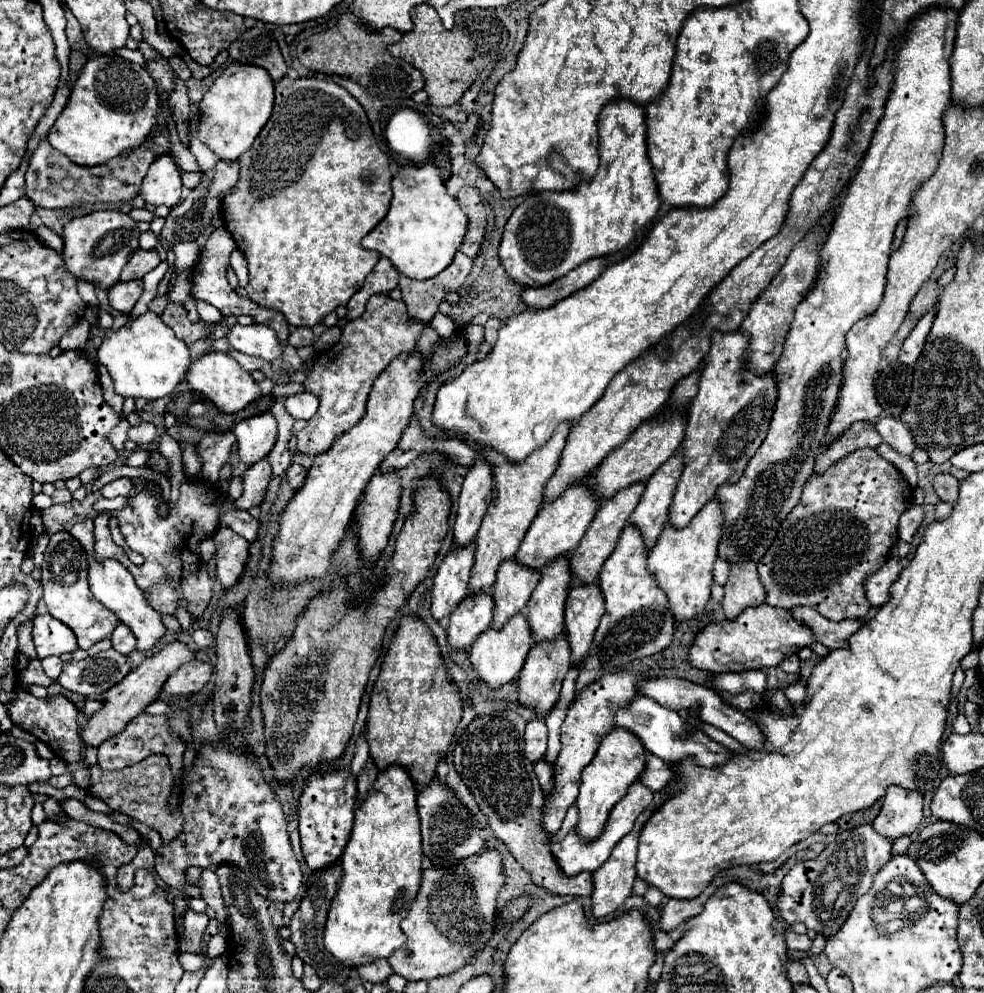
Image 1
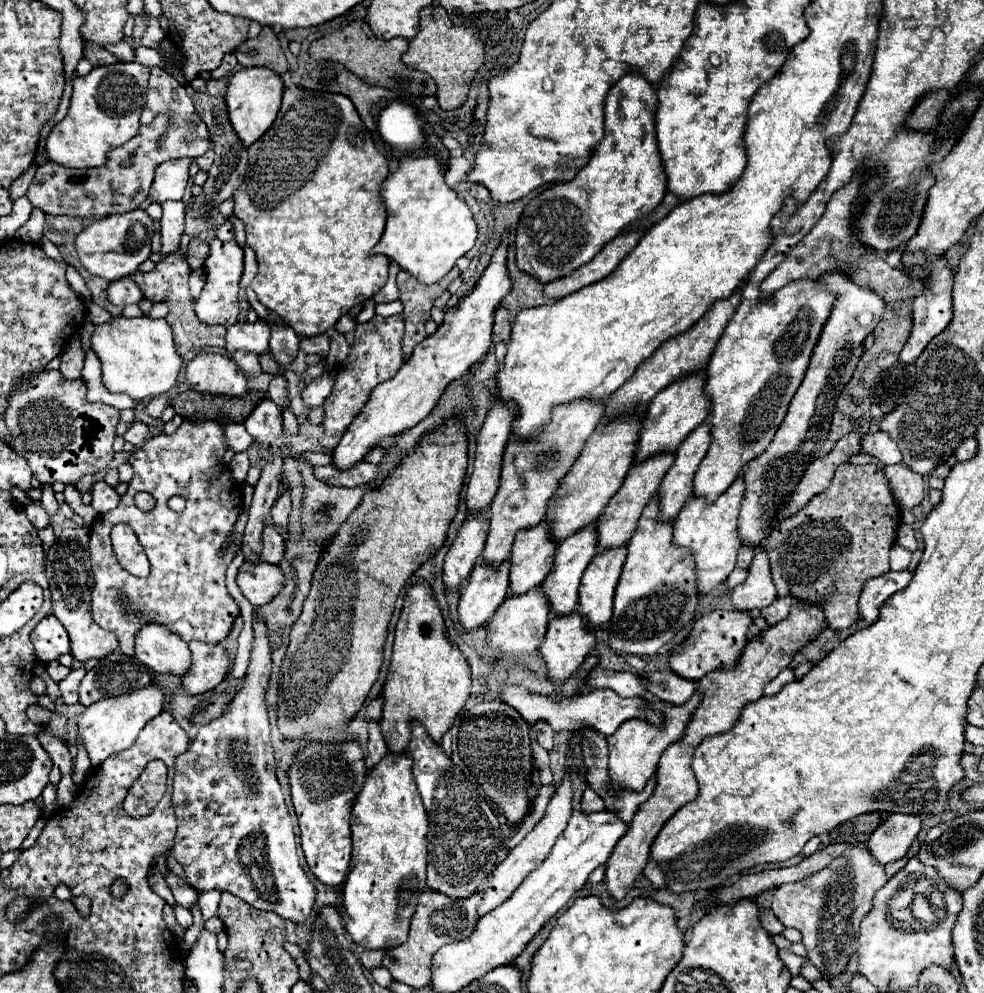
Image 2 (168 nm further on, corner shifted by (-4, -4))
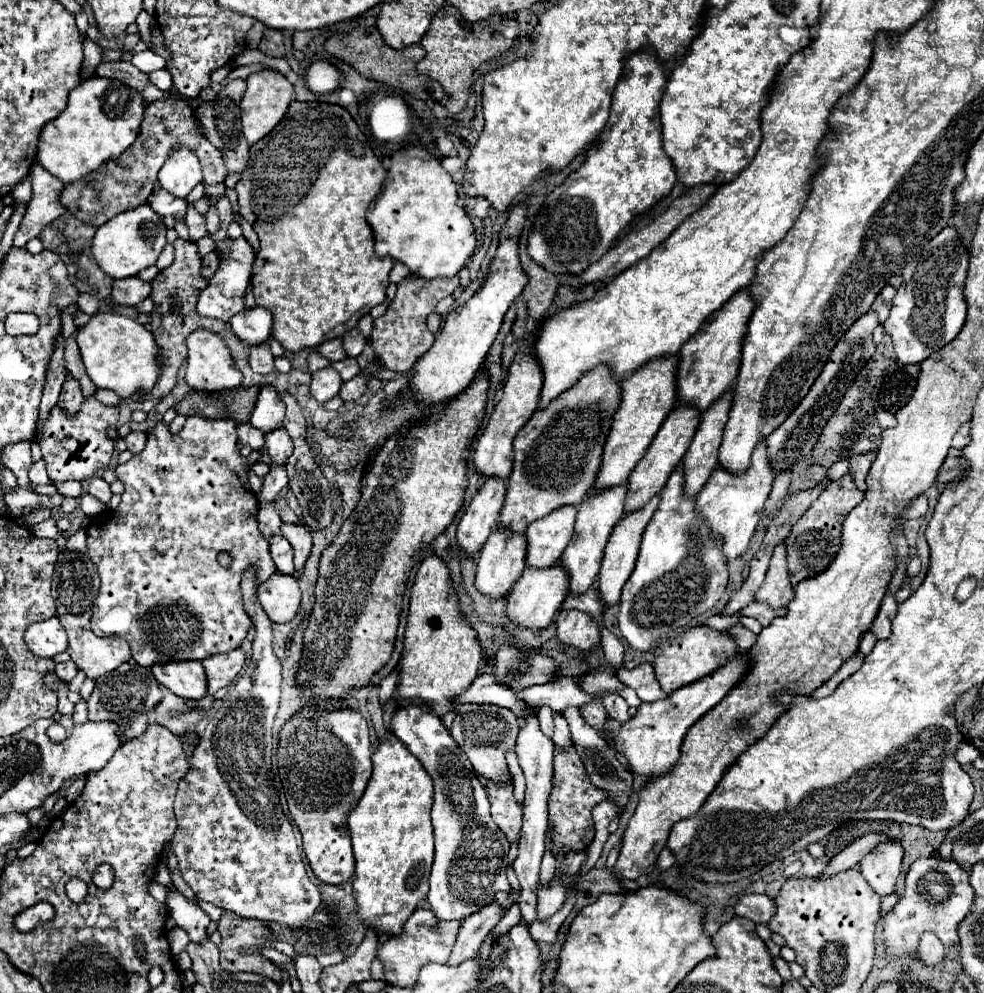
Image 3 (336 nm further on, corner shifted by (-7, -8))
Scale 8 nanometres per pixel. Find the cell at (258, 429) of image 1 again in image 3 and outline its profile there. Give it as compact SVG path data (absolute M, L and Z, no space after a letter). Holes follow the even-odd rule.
M262 386L260 394L258 394L256 408L250 418L250 424L254 428L262 430L264 434L268 434L276 428L282 428L284 412L286 412L286 406L282 404L280 394L272 386Z

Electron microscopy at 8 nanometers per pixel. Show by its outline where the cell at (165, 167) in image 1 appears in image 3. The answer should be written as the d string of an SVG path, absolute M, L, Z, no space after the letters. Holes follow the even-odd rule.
M180 148L160 168L158 182L172 196L186 198L190 190L198 182L202 182L202 170L198 164L198 156L194 152L188 152L188 148Z

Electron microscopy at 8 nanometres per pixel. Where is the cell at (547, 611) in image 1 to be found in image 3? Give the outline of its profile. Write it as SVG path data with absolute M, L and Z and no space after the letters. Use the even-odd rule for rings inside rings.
M626 484L604 490L602 496L594 496L594 500L586 498L578 506L574 536L572 536L570 544L566 546L566 550L562 554L562 566L568 572L568 594L570 596L584 594L596 582L596 574L598 574L598 568L600 568L604 546L606 546L606 542L608 542L608 538L612 534L612 528L622 518L624 496L626 496Z

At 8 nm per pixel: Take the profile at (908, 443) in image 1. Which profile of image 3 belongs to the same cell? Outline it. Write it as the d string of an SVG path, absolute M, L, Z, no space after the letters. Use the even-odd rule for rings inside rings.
M866 452L866 454L856 454L850 458L850 474L860 490L866 490L866 474L876 460L876 452Z

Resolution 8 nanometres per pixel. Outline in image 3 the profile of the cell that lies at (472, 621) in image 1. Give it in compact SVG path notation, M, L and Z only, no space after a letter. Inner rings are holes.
M494 528L476 560L476 580L474 580L476 590L492 600L506 598L512 584L524 572L526 564L522 564L522 552L526 552L526 548L522 548L522 536L502 536L502 532Z

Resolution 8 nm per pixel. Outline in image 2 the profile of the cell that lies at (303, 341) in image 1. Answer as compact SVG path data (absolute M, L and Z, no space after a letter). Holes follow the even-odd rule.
M319 334L313 338L301 338L301 350L305 354L319 354L319 356L327 356L329 352L329 336L327 334Z

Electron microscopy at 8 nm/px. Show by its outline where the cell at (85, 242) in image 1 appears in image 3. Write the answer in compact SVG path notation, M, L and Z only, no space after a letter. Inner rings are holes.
M148 204L138 206L130 212L118 214L106 224L102 224L92 240L92 258L112 280L136 276L140 270L154 266L162 248L166 244L166 226L162 216L158 216Z

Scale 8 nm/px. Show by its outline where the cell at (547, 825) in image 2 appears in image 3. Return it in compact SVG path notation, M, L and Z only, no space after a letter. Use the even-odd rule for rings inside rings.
M492 900L490 904L486 904L486 908L482 908L480 912L474 912L470 918L466 918L460 926L454 950L448 958L448 964L458 964L466 958L474 956L474 952L478 952L484 938L504 918L504 914L506 914L506 908L502 908L498 902Z

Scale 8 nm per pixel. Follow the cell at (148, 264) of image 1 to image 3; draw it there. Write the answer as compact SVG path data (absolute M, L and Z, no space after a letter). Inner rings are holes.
M178 238L176 240L176 258L174 262L162 270L154 280L152 280L152 302L154 302L154 310L150 314L150 326L152 326L152 334L158 342L158 346L162 348L162 364L164 364L164 370L162 370L162 376L158 380L158 384L154 386L154 392L146 392L146 396L136 396L134 400L142 398L150 398L150 400L160 400L164 398L166 394L170 394L170 390L174 388L176 384L176 374L178 374L178 368L182 366L182 362L186 360L188 356L188 348L186 348L186 338L188 334L192 334L194 330L200 330L200 328L208 328L210 332L216 332L222 336L224 344L230 348L232 352L232 358L234 360L248 360L250 358L250 346L248 344L242 344L242 340L238 340L234 336L234 332L230 332L230 324L222 324L218 320L202 320L202 316L198 316L196 312L196 302L198 302L198 296L202 292L202 288L206 288L206 280L202 280L198 276L198 270L202 266L202 260L198 256L198 250L196 250L196 244L192 240L182 240Z

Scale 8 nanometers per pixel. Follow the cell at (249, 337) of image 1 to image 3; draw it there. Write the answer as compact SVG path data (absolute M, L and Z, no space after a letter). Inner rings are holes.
M260 306L242 310L238 316L232 316L230 324L232 324L232 332L248 346L264 344L272 332L272 316L266 308Z

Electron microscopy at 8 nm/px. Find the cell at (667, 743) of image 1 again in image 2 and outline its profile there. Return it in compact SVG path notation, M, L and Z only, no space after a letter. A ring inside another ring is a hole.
M503 684L503 688L499 690L499 700L507 702L509 706L513 706L527 722L537 722L537 720L545 720L549 722L549 726L553 728L553 732L575 732L583 726L595 728L597 732L611 736L623 722L625 718L647 718L649 722L661 726L661 716L653 710L643 708L645 700L641 698L621 698L619 694L615 694L613 690L593 690L589 694L581 694L581 696L569 696L569 698L561 698L561 700L553 700L549 696L543 694L535 694L529 692L523 686L513 686L513 684Z

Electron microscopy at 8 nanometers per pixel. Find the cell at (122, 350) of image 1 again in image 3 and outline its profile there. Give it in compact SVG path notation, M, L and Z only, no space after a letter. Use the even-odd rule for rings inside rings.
M94 314L76 336L86 372L96 388L108 388L120 398L132 398L138 392L150 392L162 374L162 350L154 334L140 322L120 314Z

